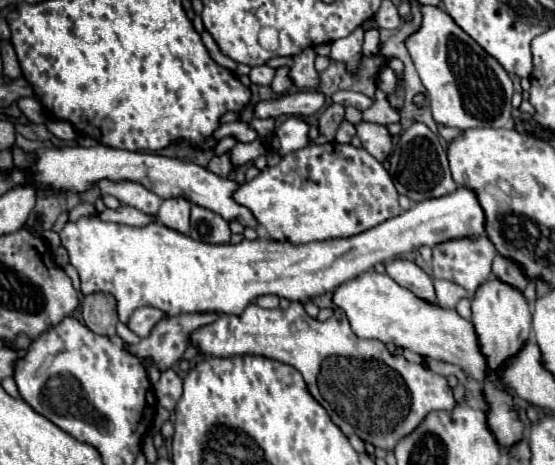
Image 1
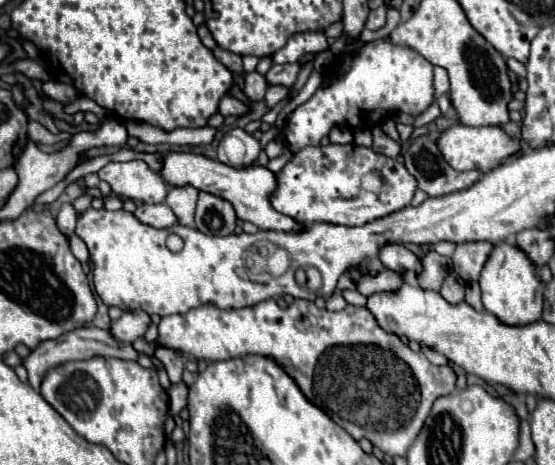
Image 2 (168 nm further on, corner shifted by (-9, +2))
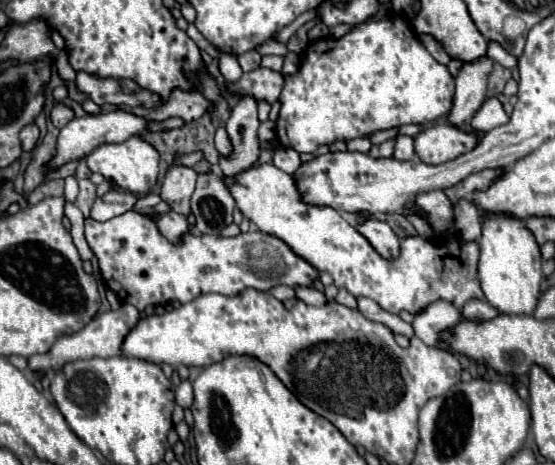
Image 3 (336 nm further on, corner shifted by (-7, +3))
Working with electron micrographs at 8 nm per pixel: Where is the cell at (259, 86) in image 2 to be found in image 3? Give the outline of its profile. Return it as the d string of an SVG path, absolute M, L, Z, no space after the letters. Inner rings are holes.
M241 98L239 104L231 110L231 116L225 124L229 142L231 142L231 154L219 156L219 168L223 176L233 178L259 160L259 118L257 118L257 102L253 98Z

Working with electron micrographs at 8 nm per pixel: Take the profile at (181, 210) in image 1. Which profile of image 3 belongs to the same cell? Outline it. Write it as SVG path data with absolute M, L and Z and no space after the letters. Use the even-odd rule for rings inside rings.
M173 164L161 182L159 196L171 206L171 210L187 216L189 214L189 198L195 190L195 180L197 180L197 172L193 168Z

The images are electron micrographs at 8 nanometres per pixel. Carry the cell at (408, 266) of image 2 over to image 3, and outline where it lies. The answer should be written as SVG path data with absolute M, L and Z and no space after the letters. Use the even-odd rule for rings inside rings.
M363 212L361 222L357 224L357 230L371 242L371 246L383 256L383 258L397 258L399 254L399 238L389 228L385 220L379 220L373 214Z

